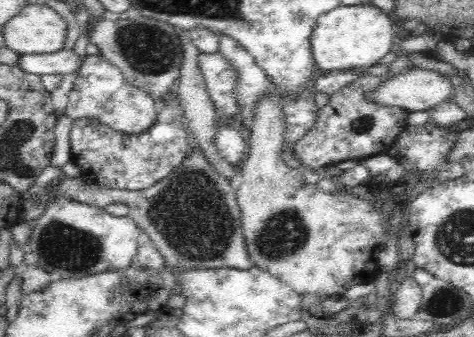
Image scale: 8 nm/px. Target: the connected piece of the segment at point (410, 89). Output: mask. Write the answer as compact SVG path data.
M420 67L385 80L369 94L379 103L396 105L408 112L429 112L443 102L454 101L450 78Z

